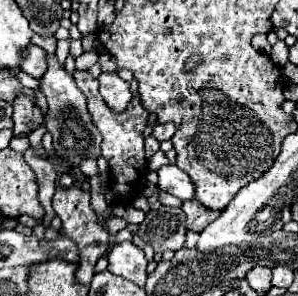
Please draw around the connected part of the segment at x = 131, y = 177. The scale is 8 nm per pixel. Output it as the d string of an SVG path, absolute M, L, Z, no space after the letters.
M75 70L73 78L79 86L79 90L87 96L87 106L89 106L89 114L93 116L93 124L97 126L97 130L103 136L101 142L101 154L109 160L109 188L111 194L115 198L115 204L131 204L137 196L141 196L141 190L147 186L147 158L145 158L145 150L143 150L143 130L147 126L147 118L149 112L141 106L141 98L139 94L133 96L133 100L129 102L129 106L121 112L121 114L113 114L113 110L109 110L109 106L105 104L105 100L99 94L99 82L97 78L93 78L89 74L89 70Z

